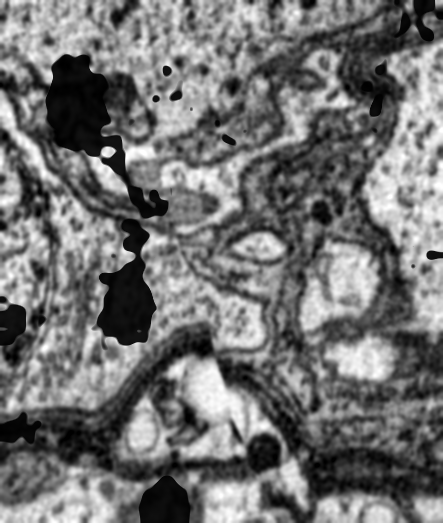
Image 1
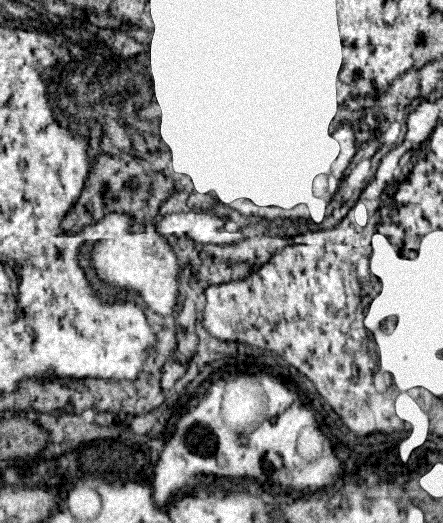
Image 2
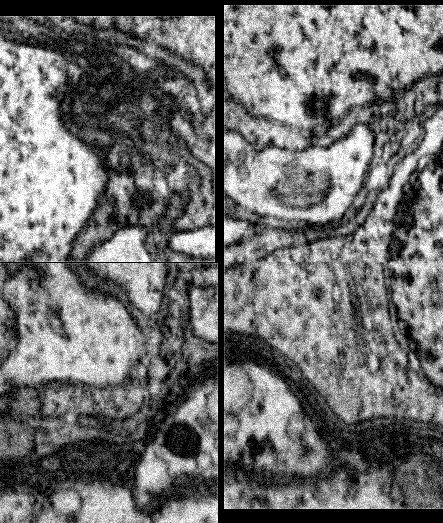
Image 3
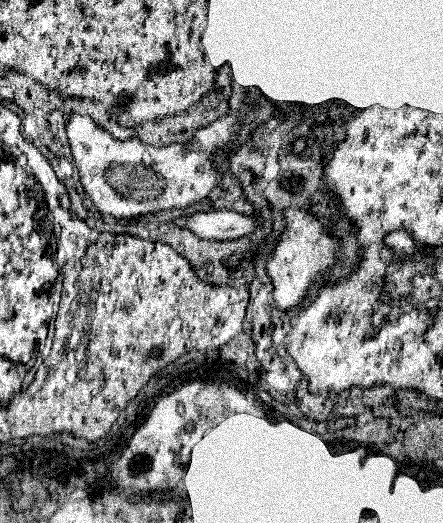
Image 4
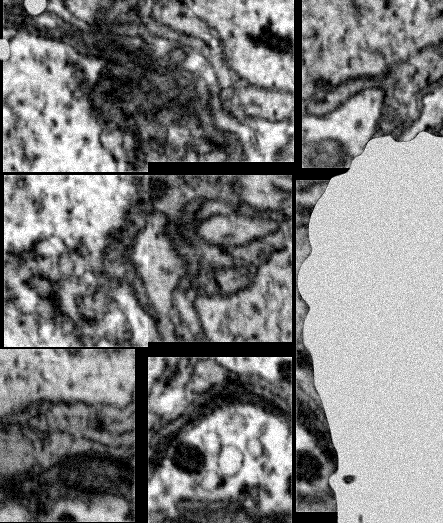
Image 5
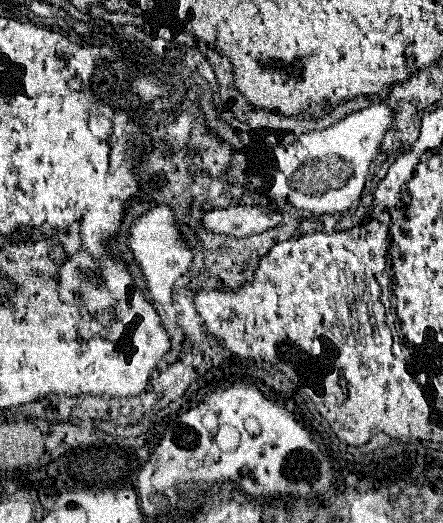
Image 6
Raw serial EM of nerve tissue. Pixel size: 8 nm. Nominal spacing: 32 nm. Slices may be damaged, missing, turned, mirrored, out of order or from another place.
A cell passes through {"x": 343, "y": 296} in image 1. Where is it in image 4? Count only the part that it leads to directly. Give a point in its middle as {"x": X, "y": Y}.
{"x": 303, "y": 250}

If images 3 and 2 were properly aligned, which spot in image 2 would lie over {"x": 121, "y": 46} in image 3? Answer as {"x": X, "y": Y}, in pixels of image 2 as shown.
{"x": 113, "y": 29}

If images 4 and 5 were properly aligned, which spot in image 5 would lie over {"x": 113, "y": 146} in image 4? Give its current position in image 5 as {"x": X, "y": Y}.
{"x": 329, "y": 126}

